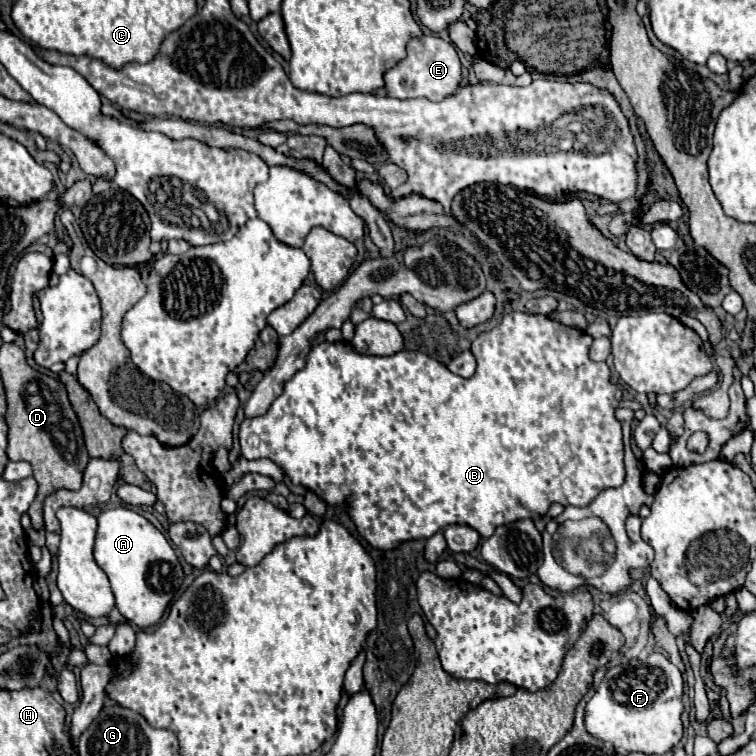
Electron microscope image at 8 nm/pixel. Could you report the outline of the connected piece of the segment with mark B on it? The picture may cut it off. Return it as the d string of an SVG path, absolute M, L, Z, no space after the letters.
M510 312L502 322L490 332L482 332L472 342L472 352L478 360L476 374L472 378L462 378L452 374L438 360L412 350L402 350L392 356L364 356L354 352L350 342L320 342L310 348L306 354L306 364L298 370L284 386L284 392L270 404L268 412L256 418L244 418L240 424L240 448L244 458L260 460L268 458L280 466L294 484L300 484L312 490L326 504L344 504L352 522L356 524L358 534L376 550L398 548L400 542L430 538L450 524L468 524L478 530L480 536L488 538L492 532L516 520L538 520L542 518L552 502L588 506L602 490L618 488L624 484L624 448L622 448L622 430L620 422L614 418L614 410L622 400L618 386L610 382L610 368L606 362L594 362L588 356L592 336L586 332L564 326L556 320L550 320L542 314Z

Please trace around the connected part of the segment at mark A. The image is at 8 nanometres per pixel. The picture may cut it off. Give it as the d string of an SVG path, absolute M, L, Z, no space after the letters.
M124 506L104 510L98 516L94 558L112 584L120 614L140 630L160 622L178 584L184 580L178 556L166 536L144 516Z

